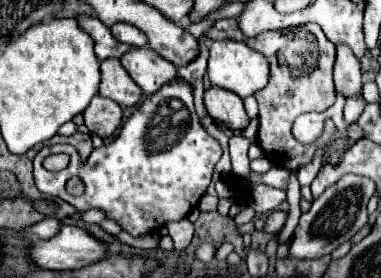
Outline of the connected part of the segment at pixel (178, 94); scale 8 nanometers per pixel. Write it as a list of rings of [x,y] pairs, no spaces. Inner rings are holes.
[[[175,77],[171,83],[145,97],[111,145],[93,149],[85,161],[81,161],[77,149],[71,145],[43,147],[33,161],[33,173],[39,191],[71,203],[77,211],[99,207],[107,211],[109,219],[119,221],[125,231],[139,237],[147,231],[159,229],[167,221],[187,217],[209,187],[219,157],[219,143],[203,129],[195,113],[193,87]],[[51,153],[67,153],[71,157],[67,169],[59,173],[47,171],[43,159]],[[73,175],[79,175],[85,183],[85,193],[81,197],[71,197],[65,191],[65,183]]]

